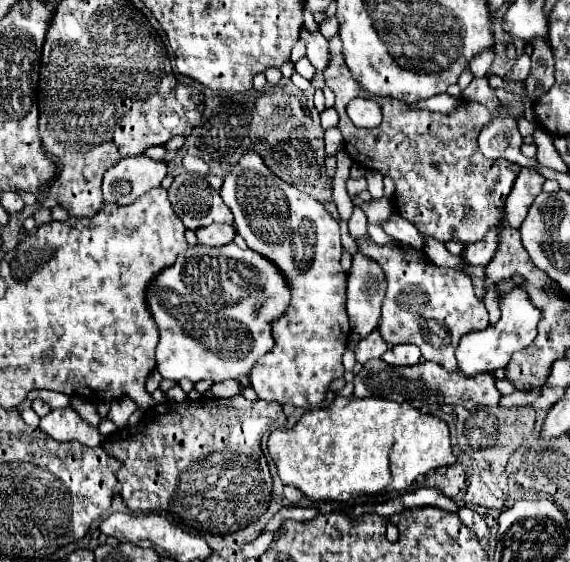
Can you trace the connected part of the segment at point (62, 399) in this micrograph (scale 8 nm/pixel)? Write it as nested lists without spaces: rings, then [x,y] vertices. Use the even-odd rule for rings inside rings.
[[[32,391],[30,395],[28,395],[28,399],[32,401],[32,399],[36,399],[36,397],[40,397],[40,399],[44,399],[52,409],[64,409],[64,407],[72,407],[72,399],[68,397],[68,395],[64,395],[64,393],[56,393],[56,391]]]

